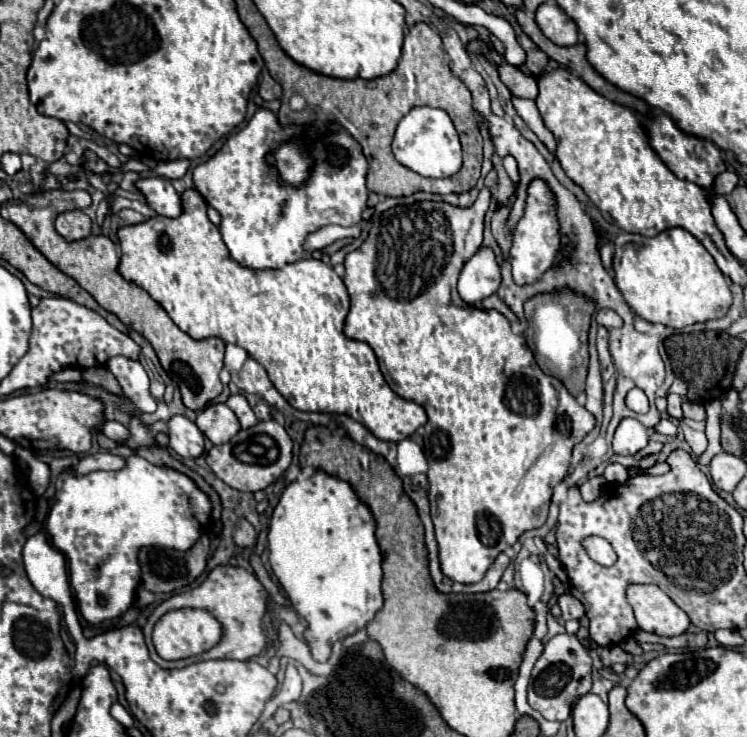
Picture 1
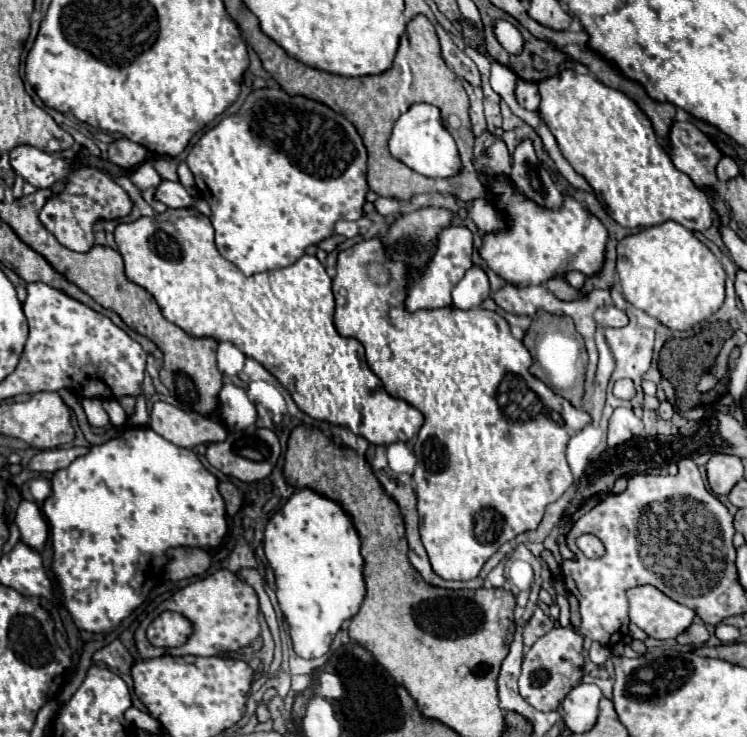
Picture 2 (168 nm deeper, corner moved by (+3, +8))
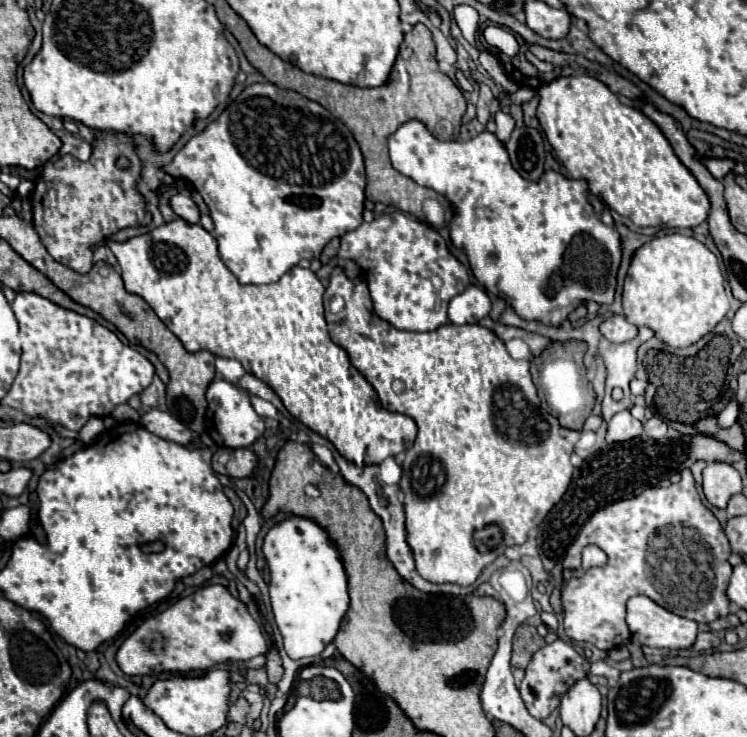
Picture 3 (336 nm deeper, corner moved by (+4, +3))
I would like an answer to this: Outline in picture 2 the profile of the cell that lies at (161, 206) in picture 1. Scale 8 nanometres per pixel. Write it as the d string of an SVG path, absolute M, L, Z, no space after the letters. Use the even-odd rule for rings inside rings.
M164 180L156 190L156 198L168 208L192 208L192 198L180 182Z

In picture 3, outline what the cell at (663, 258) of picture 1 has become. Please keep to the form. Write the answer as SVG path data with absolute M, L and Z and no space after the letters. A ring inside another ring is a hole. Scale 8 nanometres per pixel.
M689 235L653 237L633 253L623 283L623 311L633 325L651 327L671 347L693 345L729 311L717 257Z

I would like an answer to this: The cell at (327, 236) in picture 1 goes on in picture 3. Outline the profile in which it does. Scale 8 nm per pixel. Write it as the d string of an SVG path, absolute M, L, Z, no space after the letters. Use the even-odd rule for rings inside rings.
M395 211L395 213L385 213L377 217L371 223L363 223L357 229L341 235L341 249L339 257L353 259L363 271L363 277L369 283L371 299L373 299L373 309L375 313L389 321L393 327L403 329L403 331L433 331L447 323L447 303L451 297L459 295L469 285L469 275L467 269L453 257L453 253L447 247L447 241L433 229L427 227L425 223L417 221L413 215Z

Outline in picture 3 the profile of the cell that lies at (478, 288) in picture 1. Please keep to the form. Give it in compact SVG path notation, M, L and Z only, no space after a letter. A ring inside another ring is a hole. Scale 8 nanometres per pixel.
M469 285L463 293L449 301L449 321L455 325L477 323L491 311L491 301L483 289Z

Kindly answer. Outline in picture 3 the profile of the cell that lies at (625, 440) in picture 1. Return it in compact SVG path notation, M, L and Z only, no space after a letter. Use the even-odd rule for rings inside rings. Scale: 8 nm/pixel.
M619 411L609 421L607 441L609 443L619 443L619 441L627 441L627 439L633 439L633 437L639 437L641 433L643 433L641 421L637 421L629 411Z

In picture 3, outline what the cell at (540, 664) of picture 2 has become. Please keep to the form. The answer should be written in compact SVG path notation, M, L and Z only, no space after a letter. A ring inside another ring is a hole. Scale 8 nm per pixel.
M555 639L553 643L547 643L543 645L535 655L533 659L529 661L527 665L527 671L525 671L525 679L521 681L519 685L519 691L521 691L521 699L527 707L527 711L537 717L537 719L547 719L551 715L553 709L559 707L561 703L561 697L569 691L569 687L587 677L587 671L589 671L589 661L585 657L581 657L573 645L565 643L563 639Z

